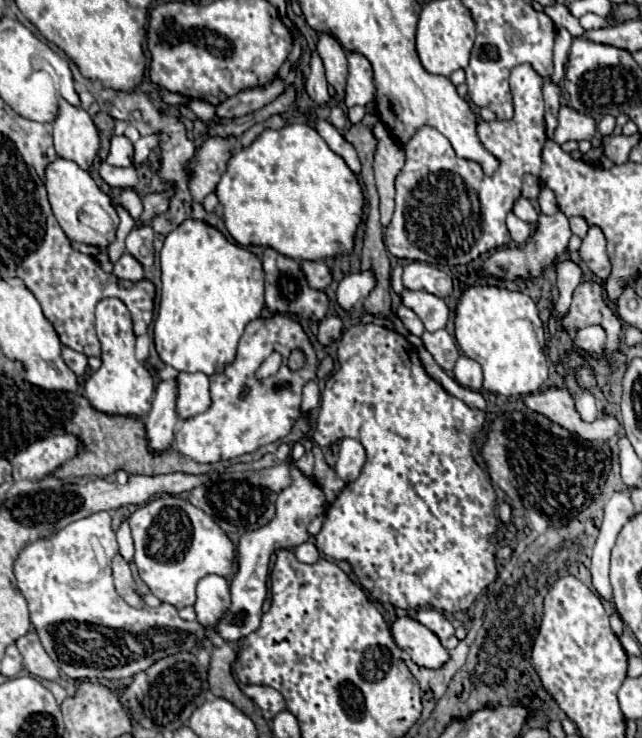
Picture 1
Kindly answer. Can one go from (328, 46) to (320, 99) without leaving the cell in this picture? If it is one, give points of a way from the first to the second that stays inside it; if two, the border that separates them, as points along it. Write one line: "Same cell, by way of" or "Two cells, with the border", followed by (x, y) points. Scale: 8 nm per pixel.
Two cells, with the border (316, 51), (318, 53), (318, 56), (321, 58), (321, 61), (323, 62), (326, 80), (328, 84)

